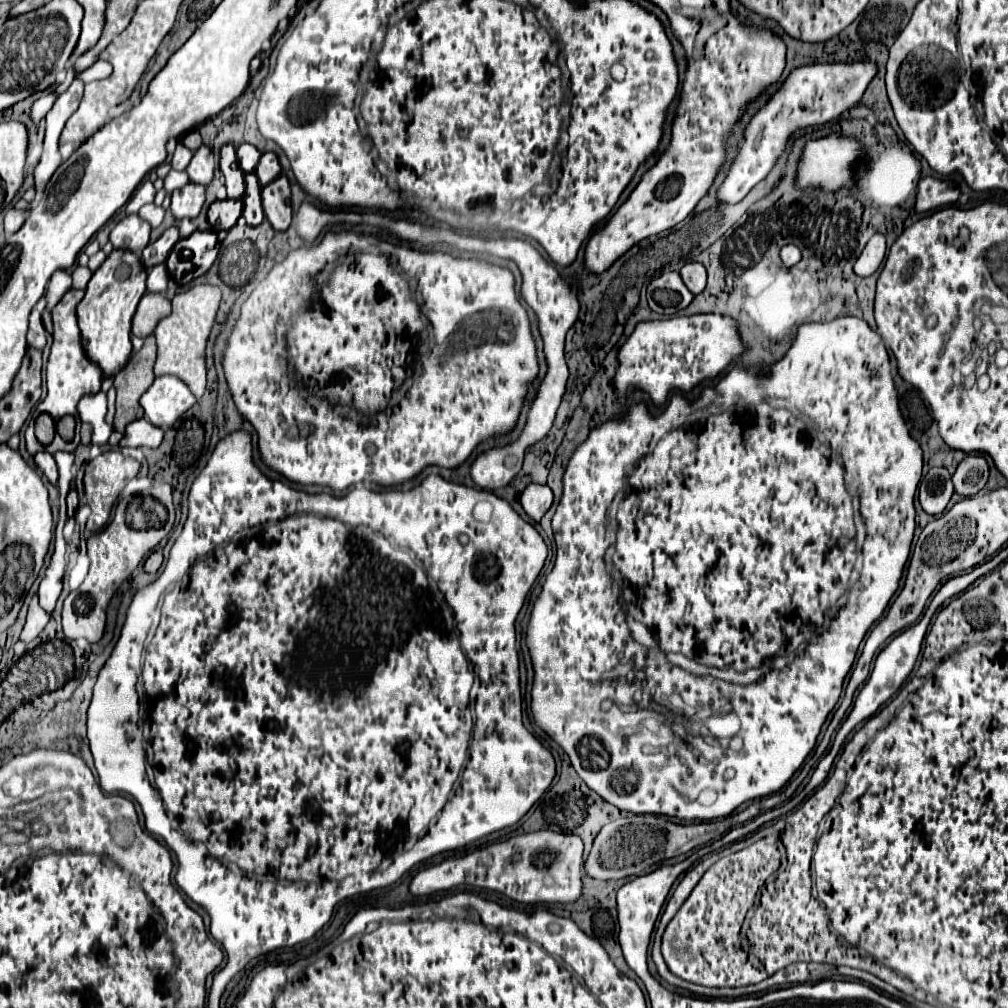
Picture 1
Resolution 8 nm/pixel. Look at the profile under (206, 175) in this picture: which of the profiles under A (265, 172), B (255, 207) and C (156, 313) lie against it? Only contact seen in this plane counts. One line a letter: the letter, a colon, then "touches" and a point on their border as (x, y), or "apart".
A: apart
B: apart
C: apart

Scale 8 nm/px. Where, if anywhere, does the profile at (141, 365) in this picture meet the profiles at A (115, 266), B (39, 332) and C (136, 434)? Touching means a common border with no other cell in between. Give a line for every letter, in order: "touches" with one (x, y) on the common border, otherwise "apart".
A: touches (123, 364)
B: apart
C: touches (131, 422)

